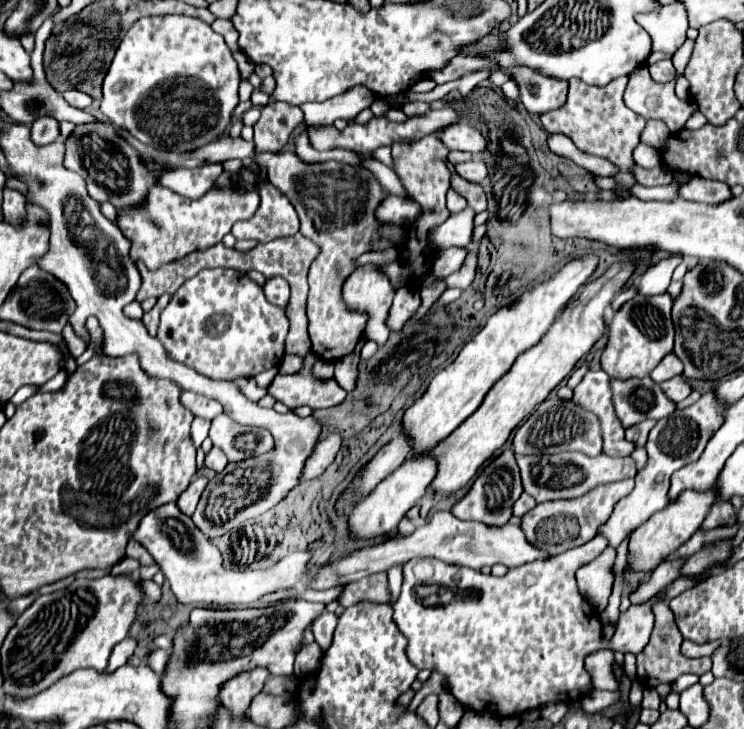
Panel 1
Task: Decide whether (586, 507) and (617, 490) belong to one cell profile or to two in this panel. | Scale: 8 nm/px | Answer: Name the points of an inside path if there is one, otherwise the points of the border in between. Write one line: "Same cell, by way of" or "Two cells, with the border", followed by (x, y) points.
Same cell, by way of (590, 508), (598, 495)

